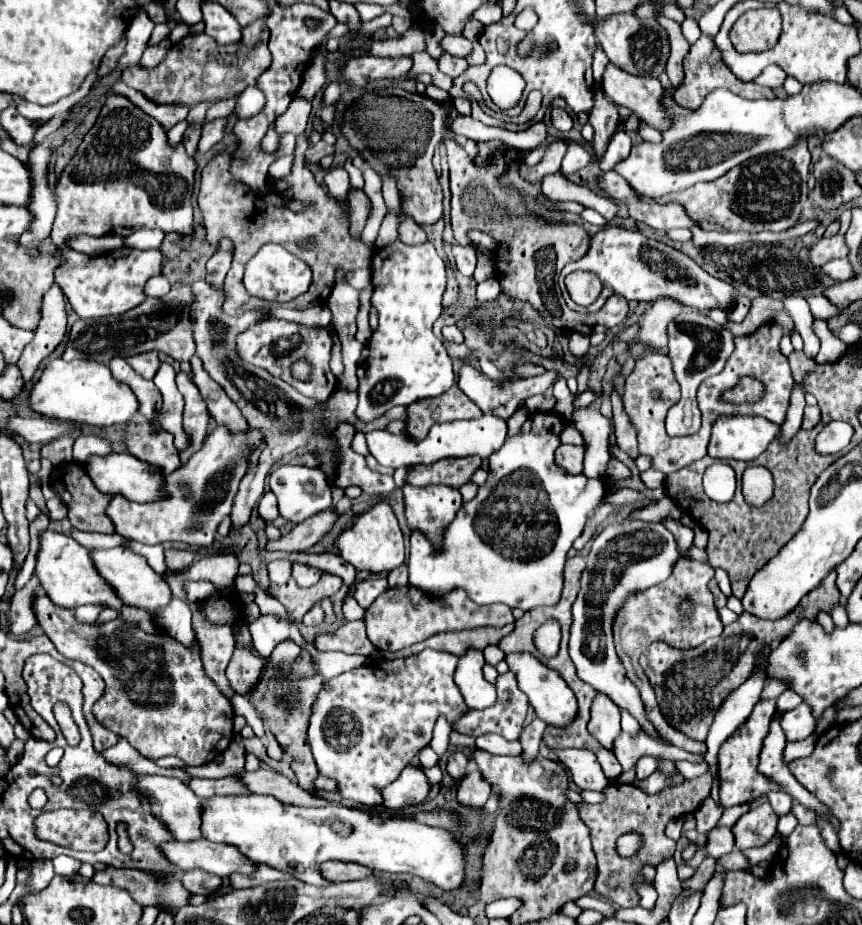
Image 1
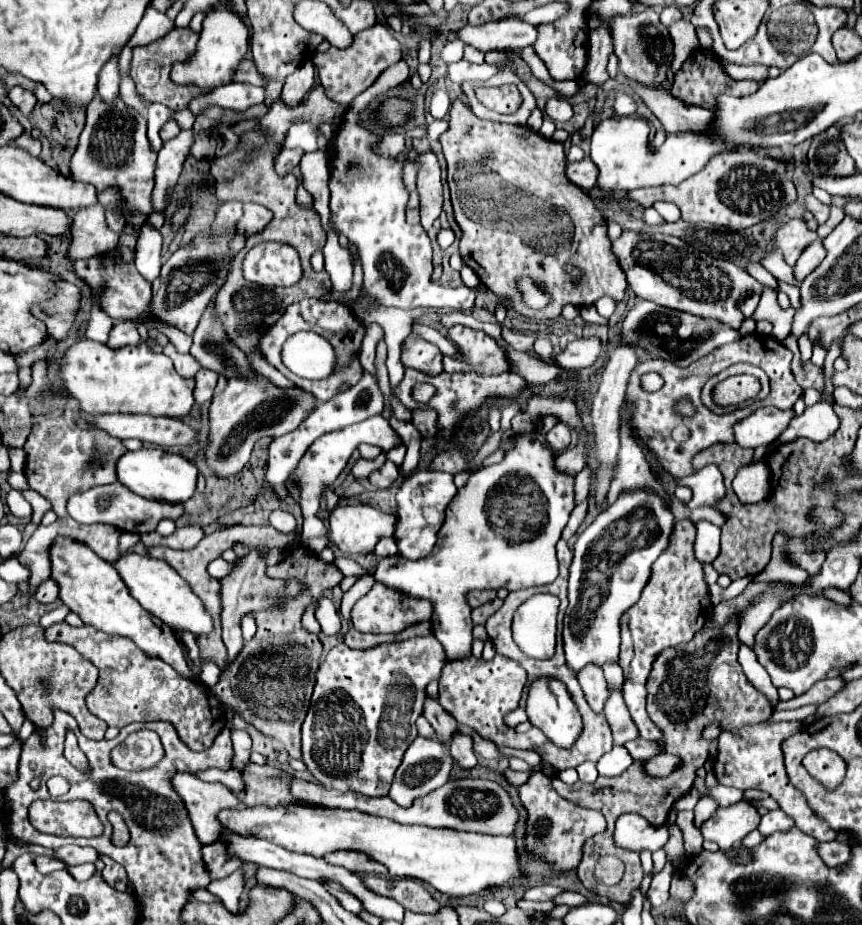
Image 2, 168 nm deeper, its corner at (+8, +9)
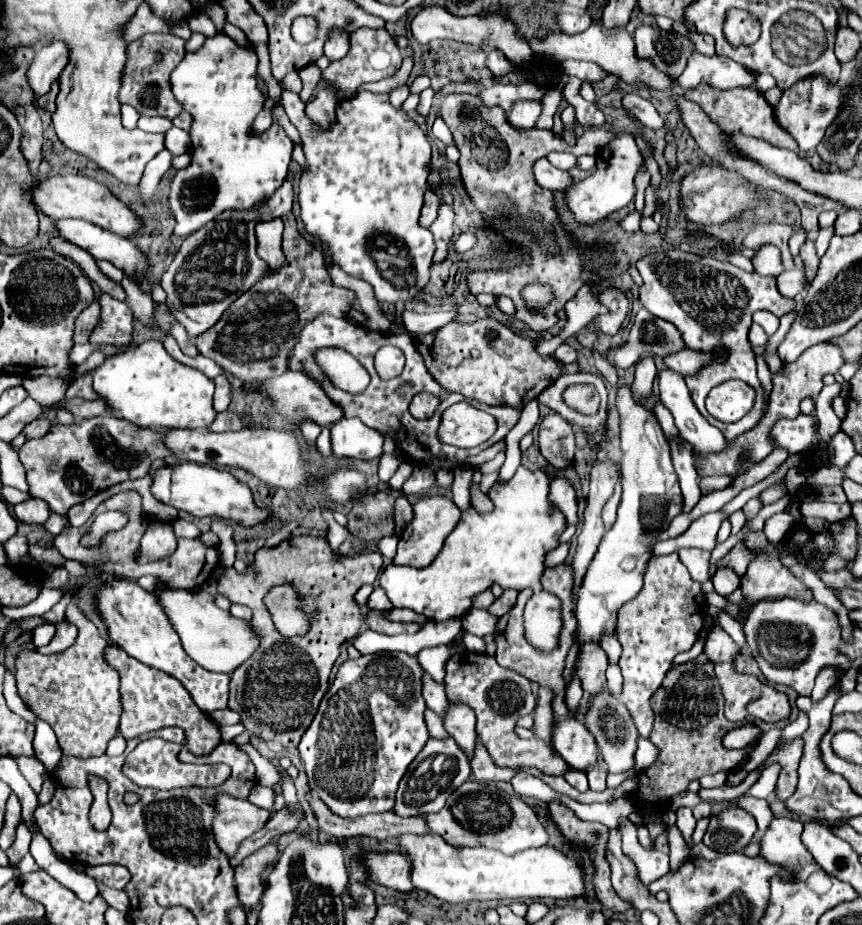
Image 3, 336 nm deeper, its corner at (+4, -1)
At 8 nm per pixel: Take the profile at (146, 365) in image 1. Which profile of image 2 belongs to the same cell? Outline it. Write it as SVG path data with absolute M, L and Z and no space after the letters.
M119 320L113 324L109 332L109 348L121 348L121 346L139 346L141 338L137 332L137 326L131 320Z

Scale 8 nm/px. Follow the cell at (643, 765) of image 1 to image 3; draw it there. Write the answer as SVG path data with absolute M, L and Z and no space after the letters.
M641 738L639 748L635 752L635 770L637 770L637 774L647 770L657 760L657 754L659 754L659 748L655 744L651 744L651 740Z

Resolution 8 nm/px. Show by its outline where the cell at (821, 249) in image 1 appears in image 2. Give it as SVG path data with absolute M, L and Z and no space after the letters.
M791 220L777 230L775 242L777 248L781 248L781 252L785 254L785 262L795 266L797 258L801 256L801 250L805 250L805 246L809 246L809 242L815 240L819 240L819 234L809 230L803 220Z

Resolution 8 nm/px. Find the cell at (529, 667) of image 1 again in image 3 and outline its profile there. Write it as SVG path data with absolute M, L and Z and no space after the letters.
M573 718L557 720L557 726L553 728L553 748L577 770L585 770L599 760L599 748L593 734L583 722Z

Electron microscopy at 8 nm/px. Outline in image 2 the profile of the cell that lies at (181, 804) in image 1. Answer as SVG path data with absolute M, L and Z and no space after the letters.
M177 772L171 778L173 790L177 790L179 798L185 802L185 810L193 824L193 830L201 844L213 844L221 838L223 826L217 820L219 810L235 808L239 798L231 794L223 784L201 782L193 774Z

